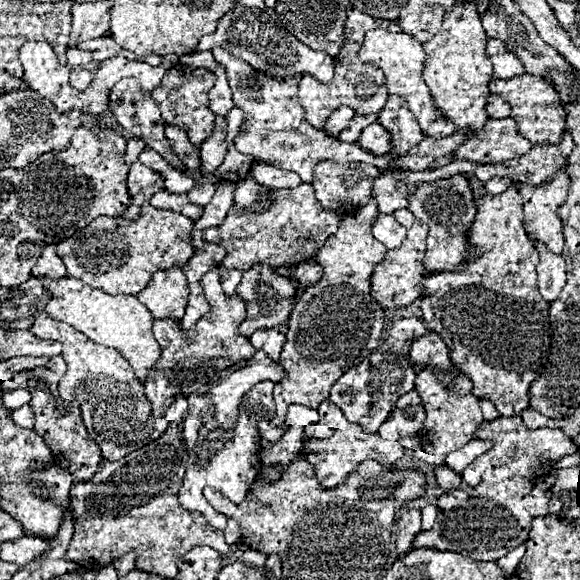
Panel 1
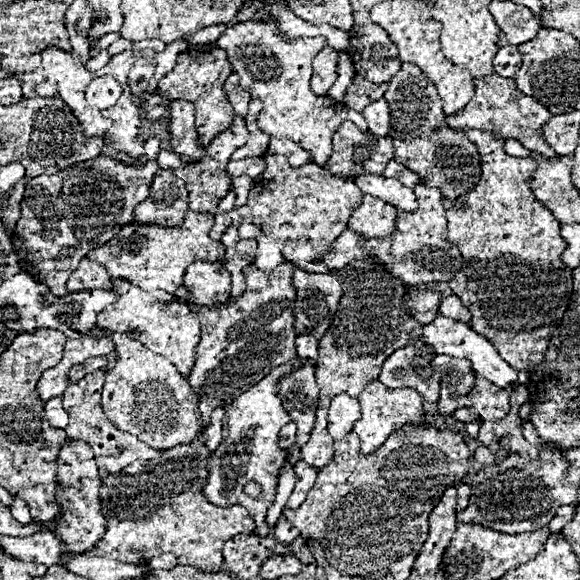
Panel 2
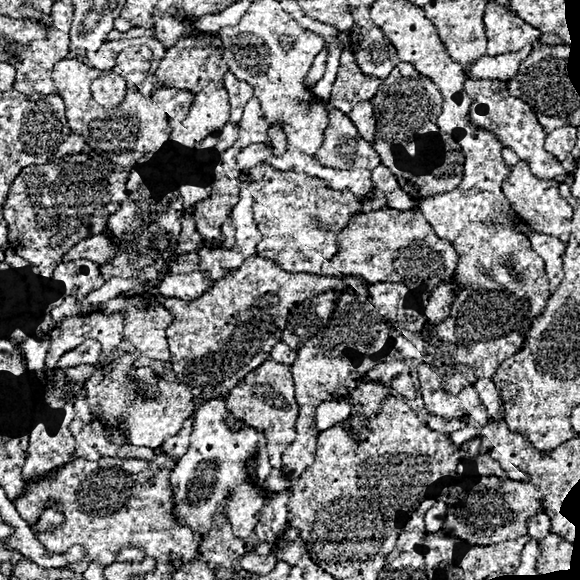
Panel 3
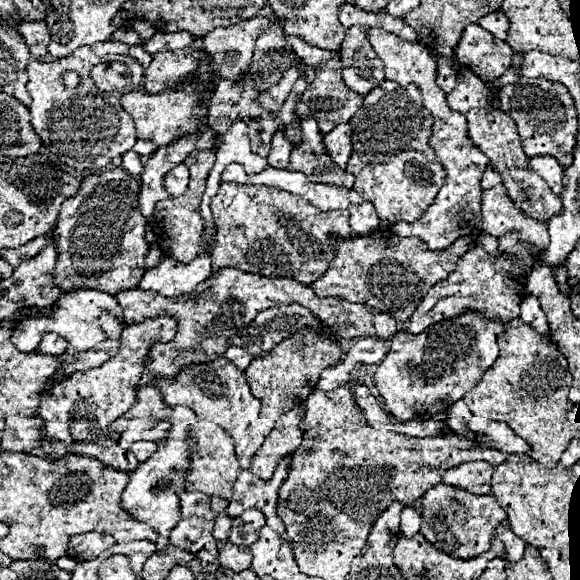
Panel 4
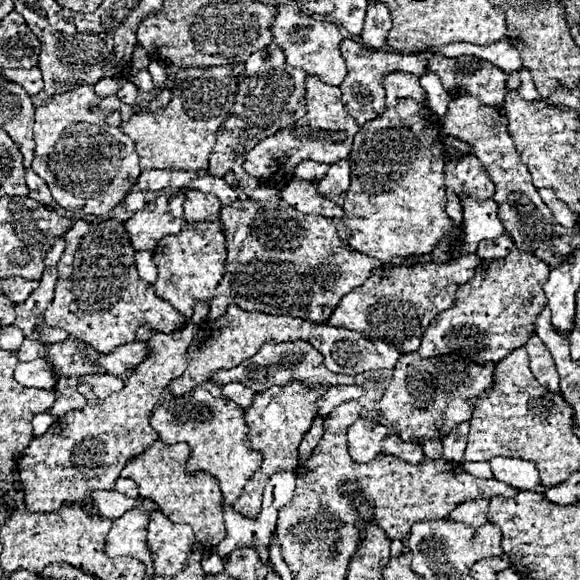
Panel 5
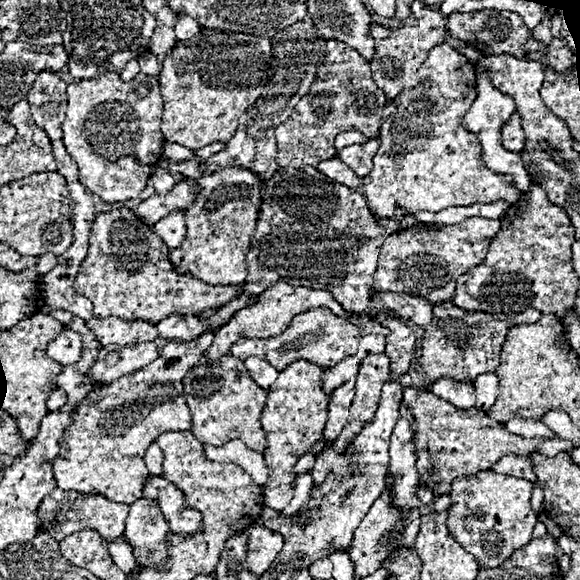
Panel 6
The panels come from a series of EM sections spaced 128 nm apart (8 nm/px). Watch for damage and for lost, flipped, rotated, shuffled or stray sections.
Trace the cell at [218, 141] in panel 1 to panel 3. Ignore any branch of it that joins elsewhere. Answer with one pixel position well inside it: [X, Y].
[210, 215]

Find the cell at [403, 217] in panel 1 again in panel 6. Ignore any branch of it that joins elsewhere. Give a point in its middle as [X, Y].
[423, 260]

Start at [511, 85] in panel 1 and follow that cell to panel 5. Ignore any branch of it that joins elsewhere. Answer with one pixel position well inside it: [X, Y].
[551, 140]

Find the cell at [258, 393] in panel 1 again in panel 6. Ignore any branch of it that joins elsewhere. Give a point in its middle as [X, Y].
[226, 405]

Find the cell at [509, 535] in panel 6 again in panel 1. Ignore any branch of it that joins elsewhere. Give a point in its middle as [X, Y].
[485, 523]

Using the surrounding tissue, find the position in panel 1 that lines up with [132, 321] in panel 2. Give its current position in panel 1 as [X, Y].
[90, 320]

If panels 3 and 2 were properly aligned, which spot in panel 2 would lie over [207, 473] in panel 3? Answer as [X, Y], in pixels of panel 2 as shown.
[230, 477]

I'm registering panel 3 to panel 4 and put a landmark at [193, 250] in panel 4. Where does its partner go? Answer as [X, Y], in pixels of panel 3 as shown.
[232, 253]

